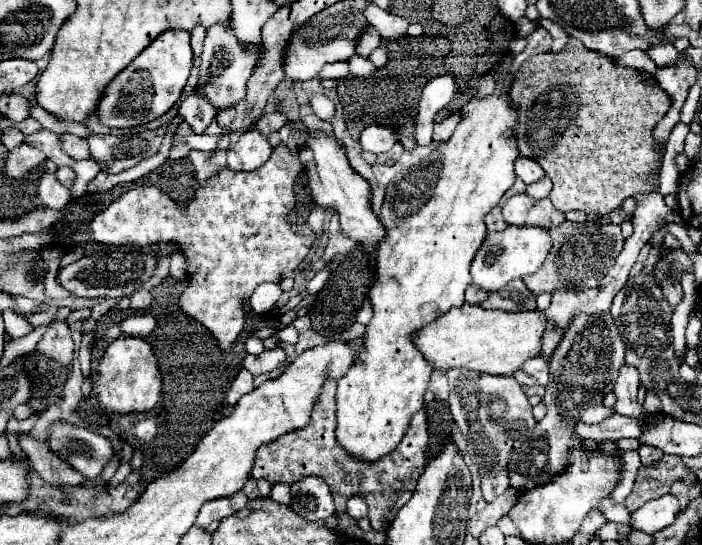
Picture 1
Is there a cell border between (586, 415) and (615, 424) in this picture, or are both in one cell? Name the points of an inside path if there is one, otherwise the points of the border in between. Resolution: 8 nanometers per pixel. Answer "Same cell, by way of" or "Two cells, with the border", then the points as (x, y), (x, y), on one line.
Two cells, with the border (580, 421), (588, 425), (599, 424), (599, 422), (603, 422), (605, 418), (614, 413)

